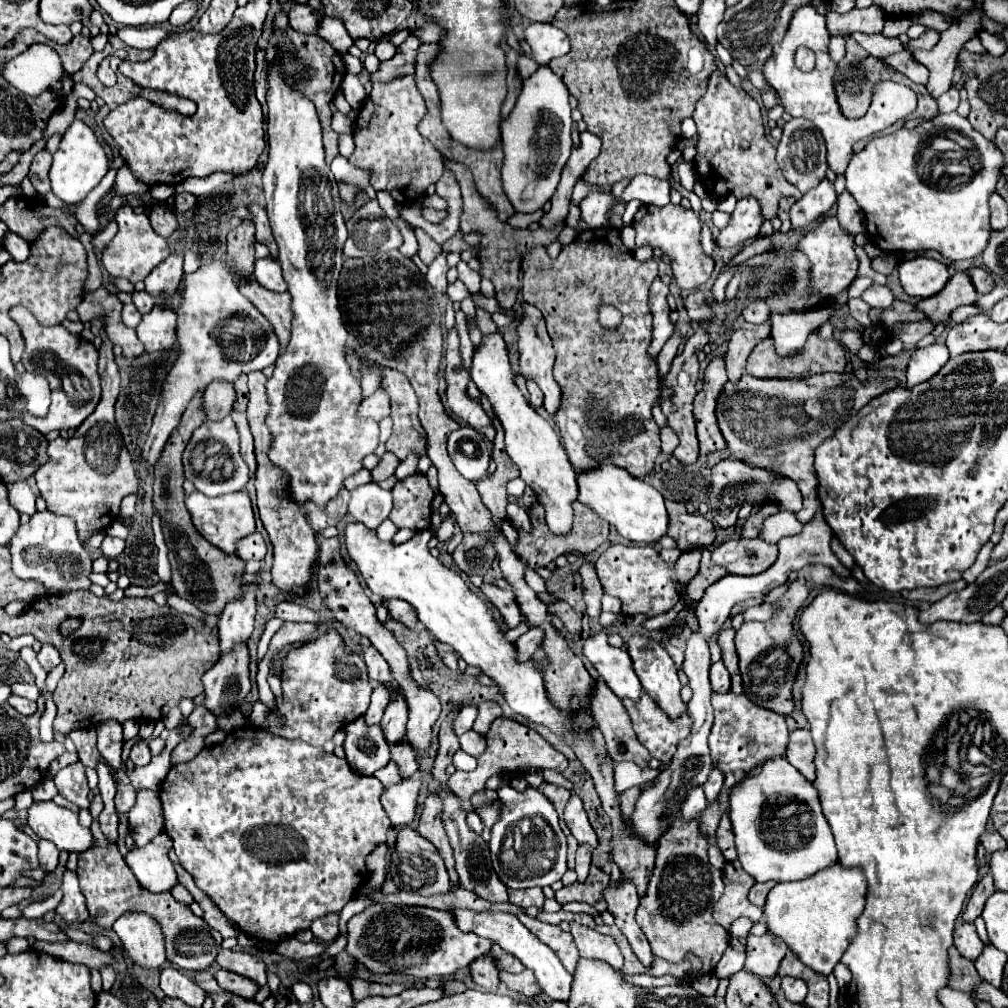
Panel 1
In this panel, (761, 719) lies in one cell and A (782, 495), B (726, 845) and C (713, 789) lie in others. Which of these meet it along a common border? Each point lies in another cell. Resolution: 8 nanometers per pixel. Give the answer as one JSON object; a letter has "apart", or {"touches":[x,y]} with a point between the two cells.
{"A":"apart","B":"apart","C":{"touches":[720,769]}}

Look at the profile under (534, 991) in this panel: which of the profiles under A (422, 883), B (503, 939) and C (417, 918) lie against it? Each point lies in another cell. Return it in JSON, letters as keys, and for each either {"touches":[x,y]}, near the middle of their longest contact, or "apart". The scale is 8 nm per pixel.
{"A":"apart","B":{"touches":[535,979]},"C":"apart"}

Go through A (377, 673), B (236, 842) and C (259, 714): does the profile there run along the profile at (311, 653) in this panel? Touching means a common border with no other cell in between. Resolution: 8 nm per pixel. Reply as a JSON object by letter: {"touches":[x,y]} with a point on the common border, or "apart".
{"A":{"touches":[366,669]},"B":{"touches":[290,738]},"C":{"touches":[265,718]}}

